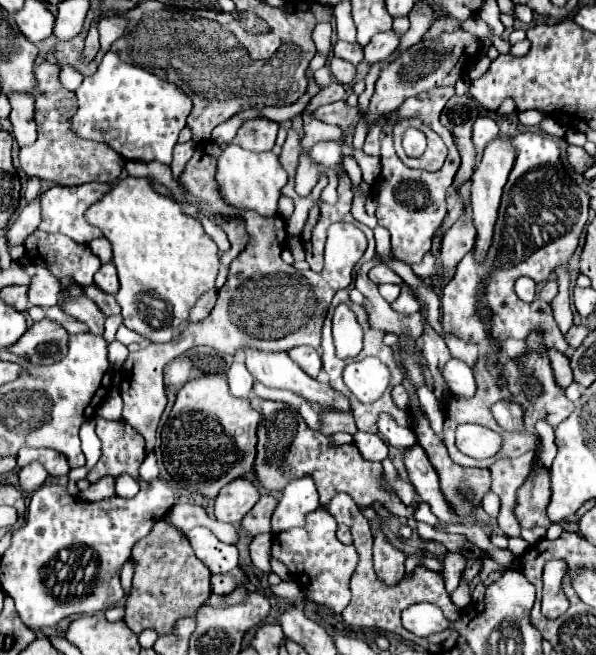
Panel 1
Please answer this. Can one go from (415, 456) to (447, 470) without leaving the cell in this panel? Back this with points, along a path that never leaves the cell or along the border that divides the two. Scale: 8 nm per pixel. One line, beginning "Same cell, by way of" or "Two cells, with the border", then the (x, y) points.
Two cells, with the border (417, 443), (426, 451), (434, 470), (436, 470), (439, 476), (440, 490), (448, 501), (449, 507), (452, 508), (453, 515), (459, 521)

